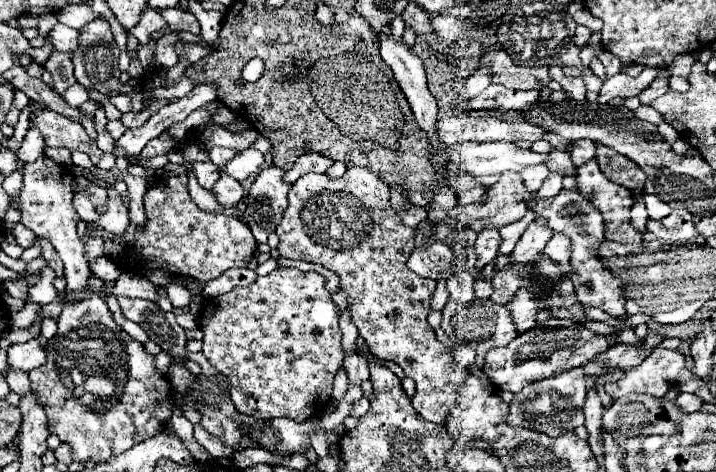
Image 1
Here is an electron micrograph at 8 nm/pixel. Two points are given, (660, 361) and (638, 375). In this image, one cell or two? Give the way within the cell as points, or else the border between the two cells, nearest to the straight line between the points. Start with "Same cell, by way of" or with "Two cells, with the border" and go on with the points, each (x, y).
Same cell, by way of (648, 373)

